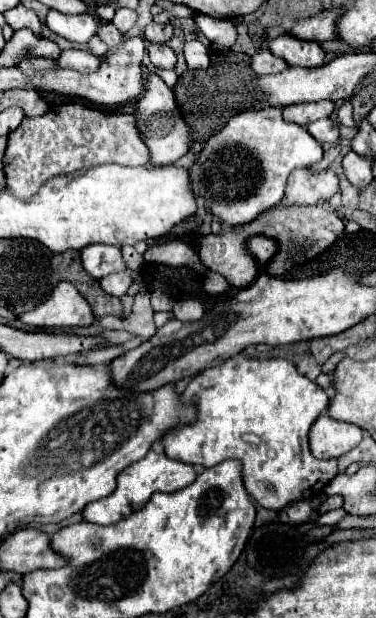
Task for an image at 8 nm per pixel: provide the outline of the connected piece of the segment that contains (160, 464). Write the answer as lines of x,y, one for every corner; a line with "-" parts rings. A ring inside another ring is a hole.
149,451
141,461
129,465
127,469
123,469
117,477
117,489
105,497
105,499
99,499
99,501
93,501
89,503
85,509
83,509
83,519
89,521
89,523
97,523
97,525
109,525
109,523
117,523
125,517
129,517
135,509
143,507
149,497
155,493
155,491
177,491
177,489
183,489
185,485
189,485
193,479
197,477
193,465
189,463
183,463
183,461
175,461
175,459
169,459
165,453
155,453
155,451

